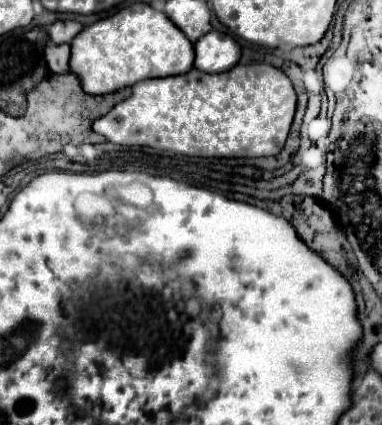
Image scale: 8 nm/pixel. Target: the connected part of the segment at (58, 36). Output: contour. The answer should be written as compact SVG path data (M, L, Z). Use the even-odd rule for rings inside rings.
M57 21L49 27L49 37L55 45L71 43L81 29L83 29L83 25L77 21Z

